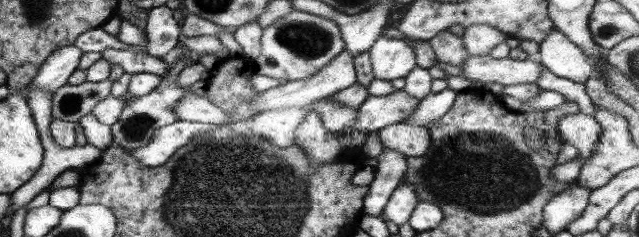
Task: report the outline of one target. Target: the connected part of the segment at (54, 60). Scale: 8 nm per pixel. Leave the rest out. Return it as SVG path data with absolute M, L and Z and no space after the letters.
M74 44L61 47L52 52L44 60L36 77L33 77L26 90L28 88L40 88L40 90L56 92L60 87L68 84L70 76L78 70L81 55L82 50Z

